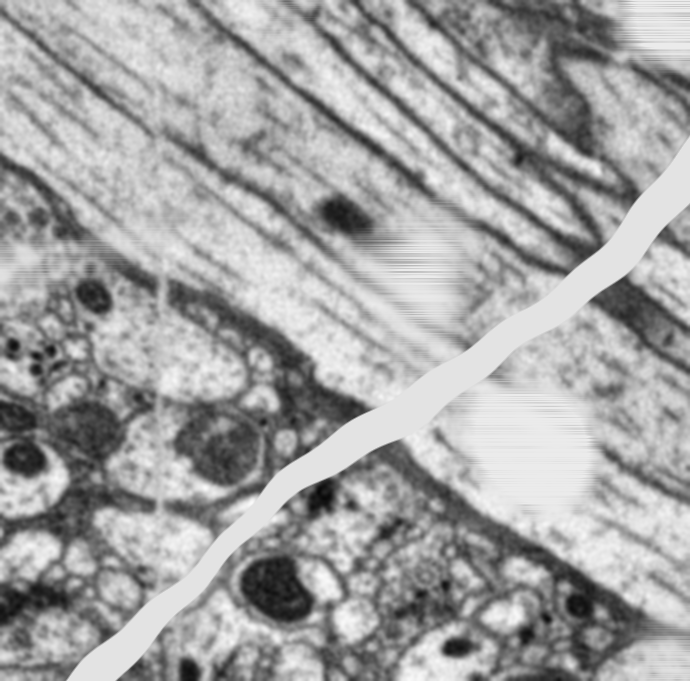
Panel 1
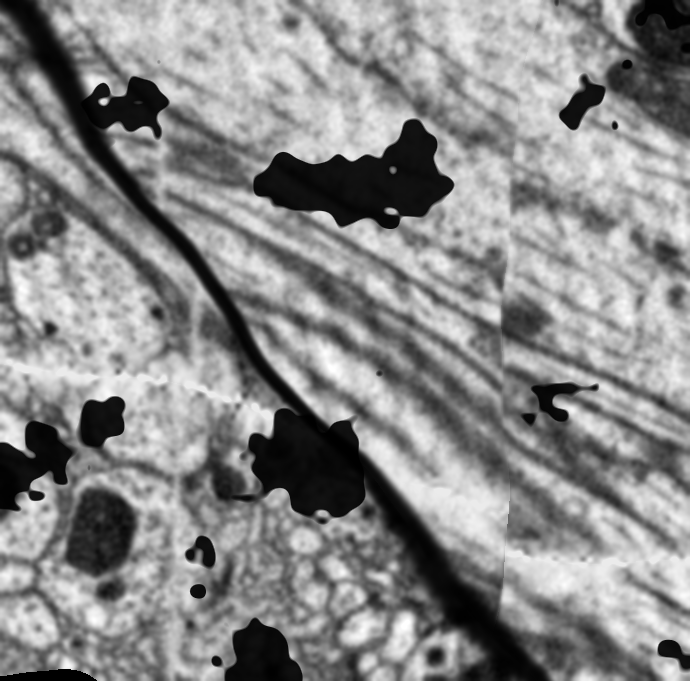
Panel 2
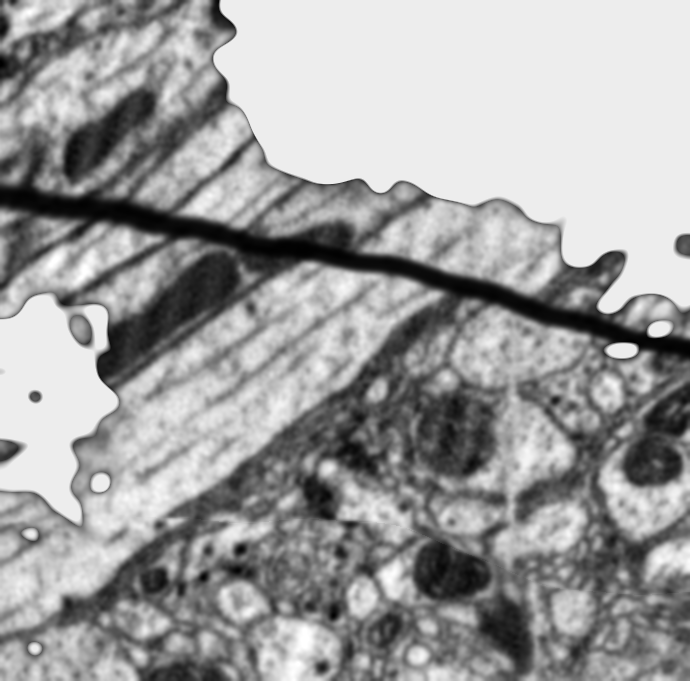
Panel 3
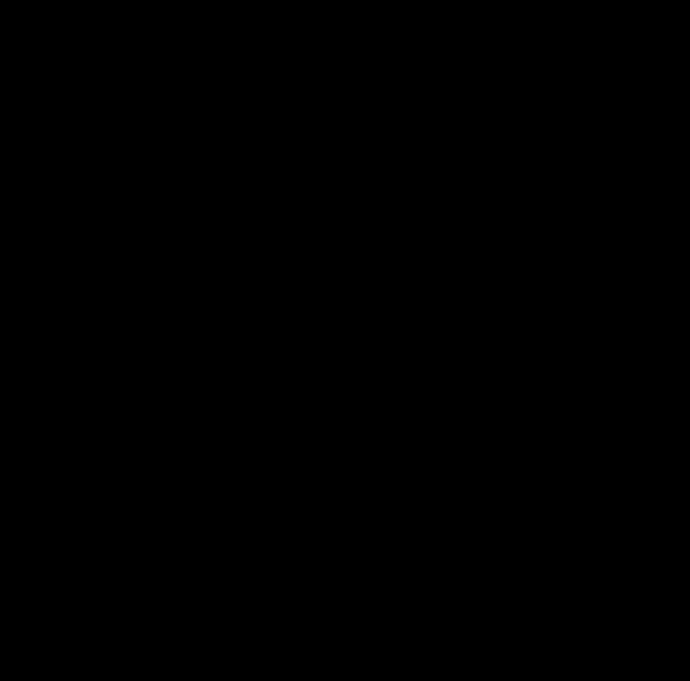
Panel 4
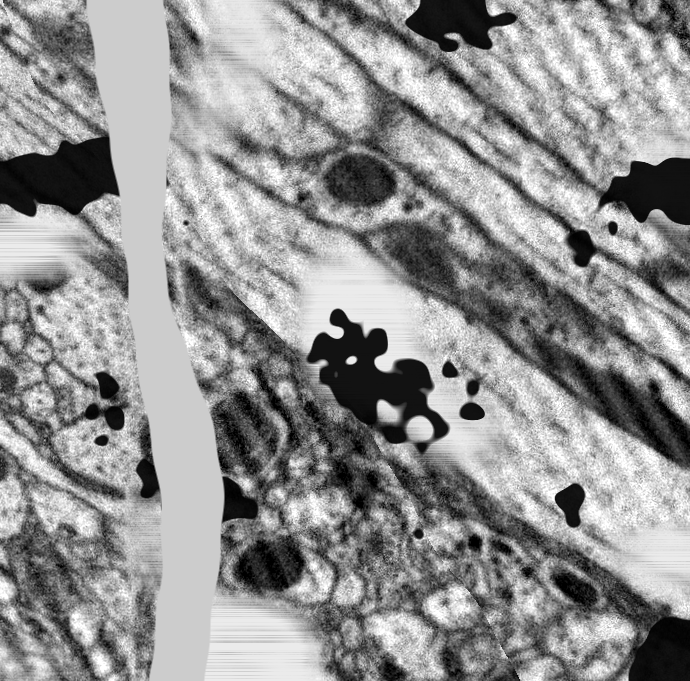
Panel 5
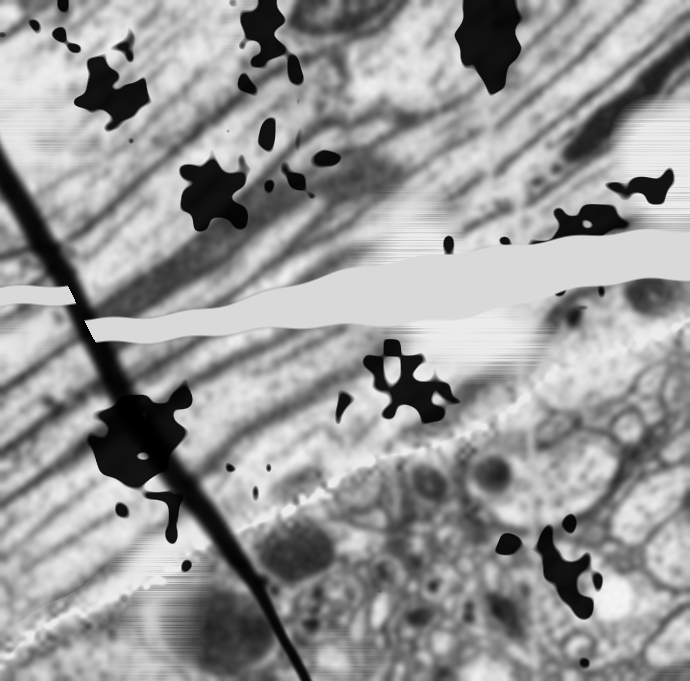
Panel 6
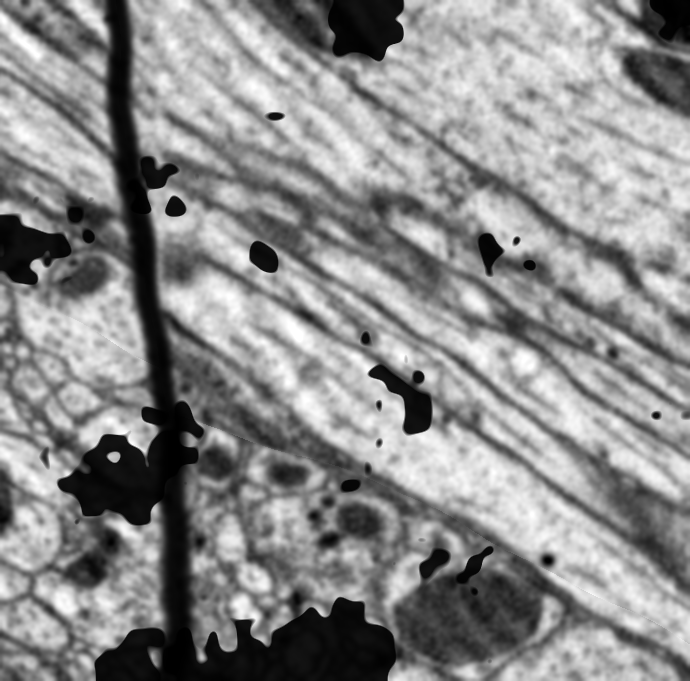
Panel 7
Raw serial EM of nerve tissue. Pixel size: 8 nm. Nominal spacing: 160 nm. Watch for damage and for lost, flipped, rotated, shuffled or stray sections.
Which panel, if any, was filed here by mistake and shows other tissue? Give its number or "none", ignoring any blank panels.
none

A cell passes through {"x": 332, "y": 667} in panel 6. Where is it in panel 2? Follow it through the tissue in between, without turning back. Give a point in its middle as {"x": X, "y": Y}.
{"x": 369, "y": 623}

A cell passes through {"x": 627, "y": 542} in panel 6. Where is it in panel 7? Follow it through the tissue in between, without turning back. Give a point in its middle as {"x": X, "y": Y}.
{"x": 38, "y": 473}

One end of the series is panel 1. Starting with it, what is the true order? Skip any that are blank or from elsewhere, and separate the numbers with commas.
1, 3, 5, 6, 7, 2

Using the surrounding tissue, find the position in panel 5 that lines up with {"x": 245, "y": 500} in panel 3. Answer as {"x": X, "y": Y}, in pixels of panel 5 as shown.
{"x": 468, "y": 528}

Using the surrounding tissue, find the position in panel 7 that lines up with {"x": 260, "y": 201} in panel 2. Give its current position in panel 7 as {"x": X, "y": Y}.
{"x": 273, "y": 216}

